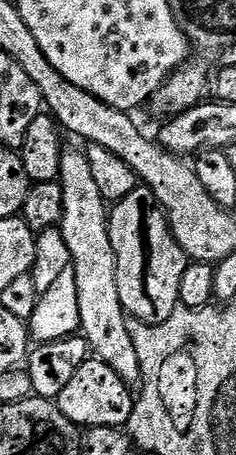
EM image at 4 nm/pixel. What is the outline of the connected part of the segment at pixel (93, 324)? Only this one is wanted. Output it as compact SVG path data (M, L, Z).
M69 153L65 157L58 181L64 188L62 226L66 231L68 246L72 249L75 265L78 267L83 337L92 345L95 357L110 364L116 372L123 375L126 382L136 384L140 378L140 354L136 351L136 342L132 339L131 328L128 327L130 318L120 295L119 262L108 231L109 207L105 198L100 195L91 164L83 153Z

